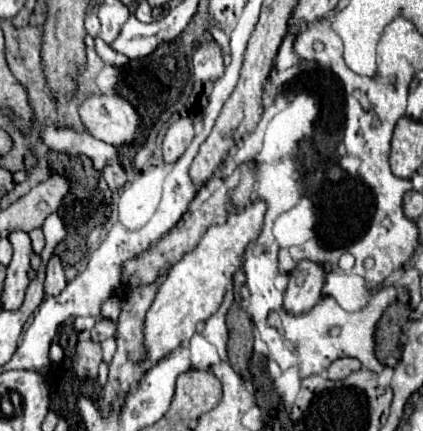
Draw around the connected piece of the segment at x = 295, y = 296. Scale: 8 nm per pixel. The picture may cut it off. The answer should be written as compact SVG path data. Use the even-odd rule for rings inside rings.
M302 260L292 270L292 282L284 292L284 308L292 314L308 312L322 298L324 280L326 280L326 270L322 264L312 260Z

